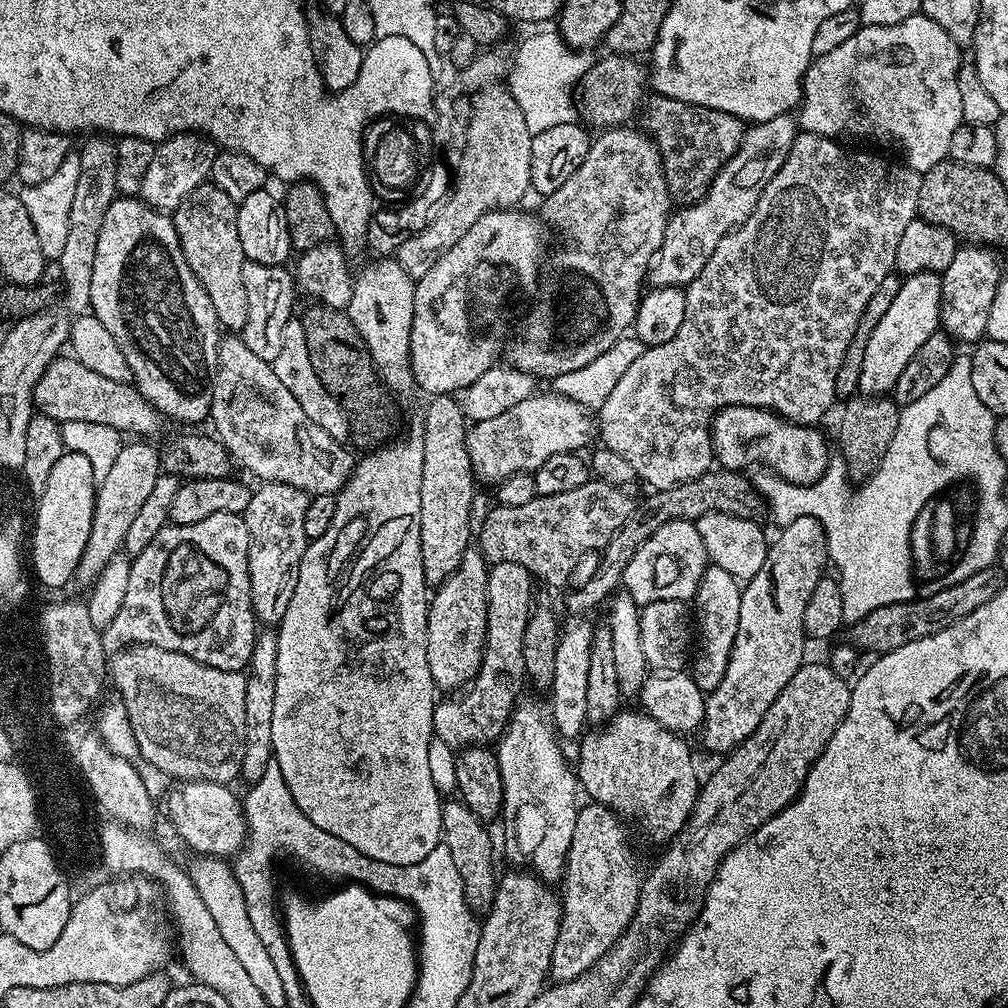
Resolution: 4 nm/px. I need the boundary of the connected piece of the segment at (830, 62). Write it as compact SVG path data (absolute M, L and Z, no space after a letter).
M917 14L906 18L906 22L898 22L898 26L862 26L850 38L846 38L846 42L842 42L842 46L838 46L835 50L830 50L830 54L822 54L815 57L808 66L808 71L804 73L802 81L802 103L799 105L798 124L805 132L813 132L819 136L830 136L833 138L844 138L840 136L849 136L852 140L873 140L876 144L884 144L888 140L888 136L892 140L900 143L900 148L904 151L902 156L903 163L918 173L928 172L934 166L938 166L943 160L948 159L948 151L950 150L950 134L954 134L954 130L958 130L958 126L964 123L962 118L962 97L958 91L958 70L962 63L961 45L954 42L954 38L950 38L950 34L946 34L946 30L942 30L942 26L938 26L938 22L934 22L929 16Z

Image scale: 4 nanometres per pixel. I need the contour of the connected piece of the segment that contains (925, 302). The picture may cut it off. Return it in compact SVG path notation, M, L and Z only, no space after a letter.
M923 272L901 279L894 303L882 314L882 322L874 326L870 342L866 342L866 358L862 358L860 392L888 394L895 389L902 369L914 358L914 353L940 328L940 303L942 302L941 273Z

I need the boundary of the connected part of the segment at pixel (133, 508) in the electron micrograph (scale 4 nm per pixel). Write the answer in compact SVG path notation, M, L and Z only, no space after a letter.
M125 443L118 450L118 458L114 458L114 463L106 473L106 478L98 481L96 501L93 506L93 525L90 526L89 541L86 542L81 558L77 562L74 577L76 584L78 582L84 586L91 586L103 567L121 551L126 530L130 530L138 509L142 507L142 502L146 502L150 489L154 487L154 482L158 482L162 474L158 450L150 445L153 443L132 443L136 444Z

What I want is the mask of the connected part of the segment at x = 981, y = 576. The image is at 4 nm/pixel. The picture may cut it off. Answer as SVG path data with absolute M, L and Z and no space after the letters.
M993 566L986 570L978 570L978 574L970 574L970 578L962 578L962 582L954 582L954 586L945 586L917 595L914 600L898 602L874 610L856 624L851 625L851 643L865 653L883 654L893 652L910 642L918 642L918 638L930 638L930 634L938 634L938 630L946 630L974 614L978 606L986 606L998 590L1006 587L1005 573Z

